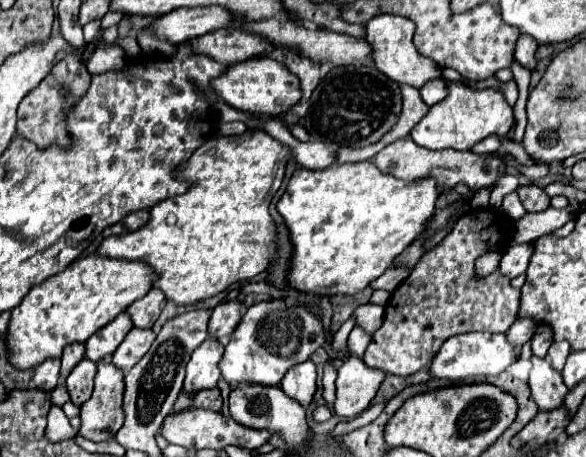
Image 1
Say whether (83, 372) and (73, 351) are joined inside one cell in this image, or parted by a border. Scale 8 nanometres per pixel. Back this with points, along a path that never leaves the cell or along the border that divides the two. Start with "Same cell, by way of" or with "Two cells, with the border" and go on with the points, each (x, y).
Two cells, with the border (66, 385), (67, 376), (69, 376), (71, 370), (85, 357)

